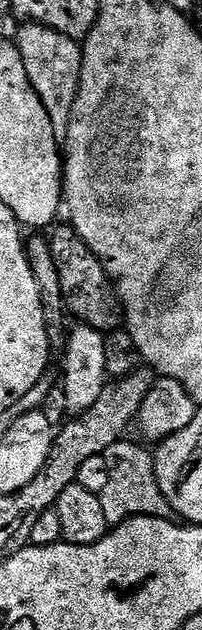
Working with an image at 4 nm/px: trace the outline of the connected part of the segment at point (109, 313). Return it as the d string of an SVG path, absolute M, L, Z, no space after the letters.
M69 224L56 225L50 231L49 239L52 248L53 261L57 266L57 273L60 276L60 284L63 289L66 309L72 319L78 320L84 326L92 326L100 330L105 336L112 334L114 330L124 325L125 315L123 302L119 299L119 293L115 285L107 276L107 269L101 264L101 260L81 240L81 236Z

